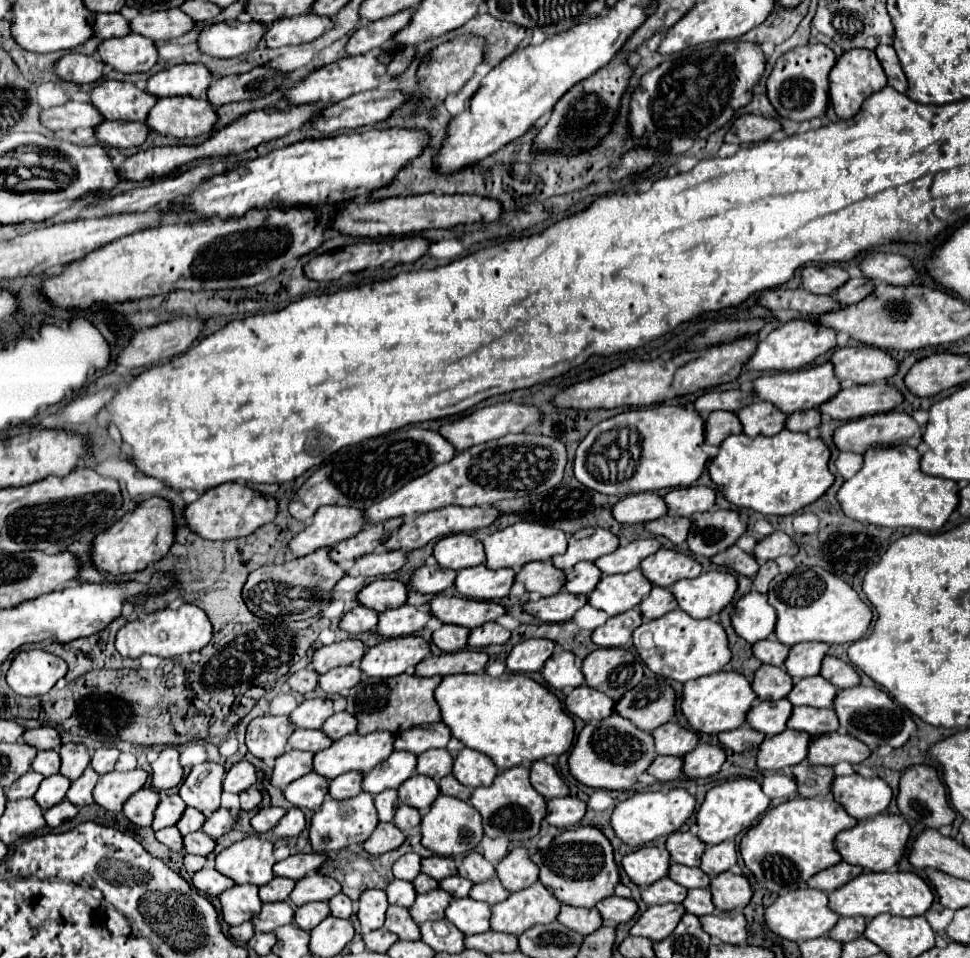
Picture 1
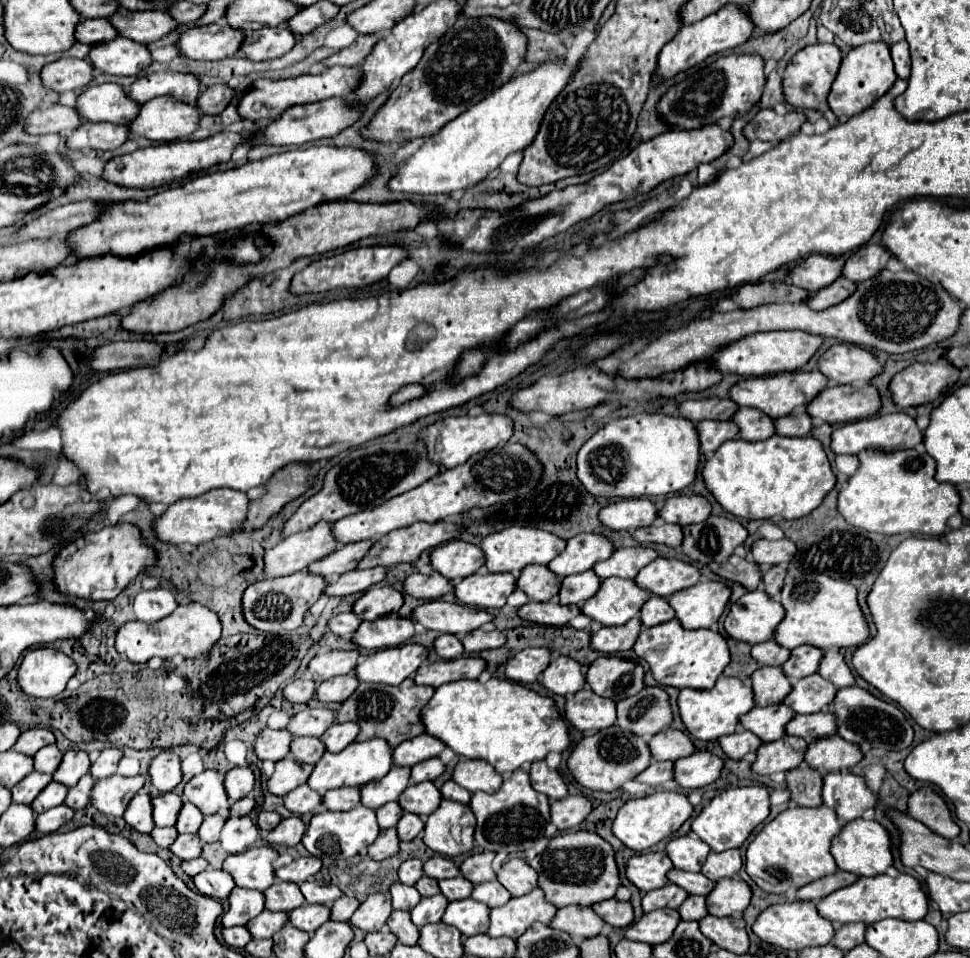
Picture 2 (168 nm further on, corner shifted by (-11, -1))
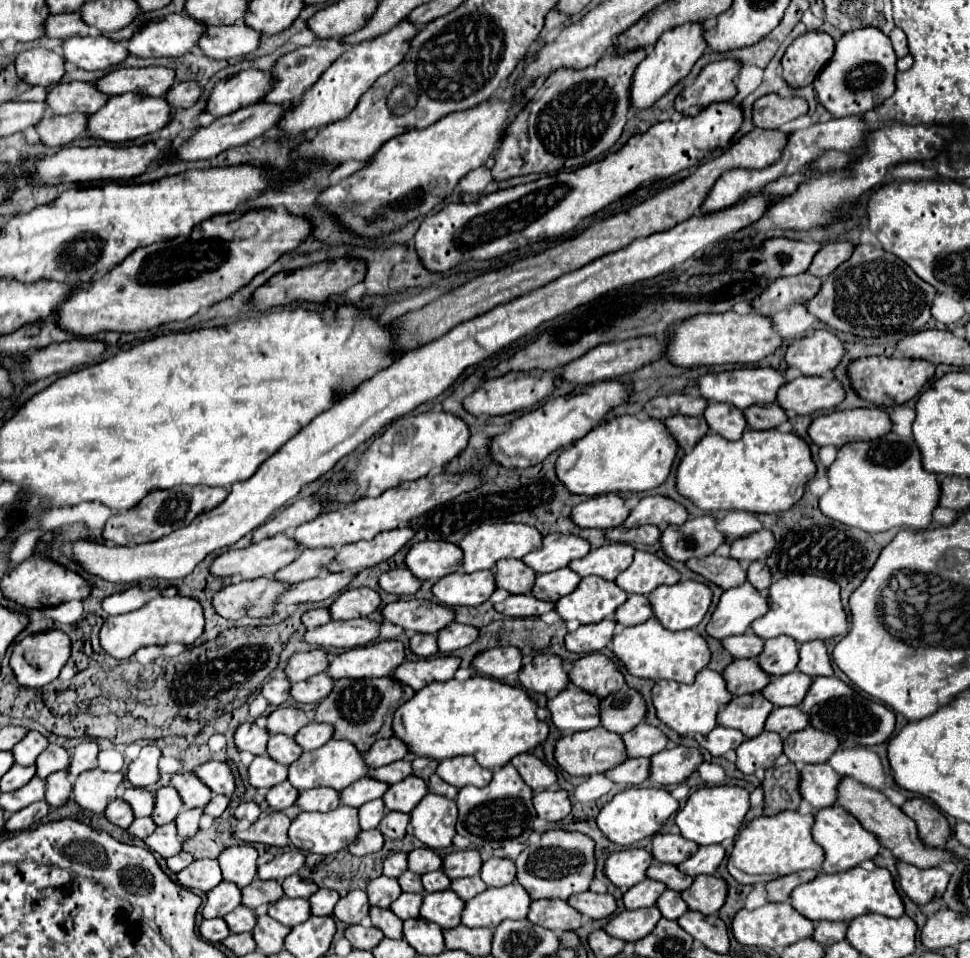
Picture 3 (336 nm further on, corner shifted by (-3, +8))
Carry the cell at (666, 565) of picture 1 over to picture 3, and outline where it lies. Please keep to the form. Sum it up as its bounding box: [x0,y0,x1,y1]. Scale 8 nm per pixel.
[616,552,680,596]

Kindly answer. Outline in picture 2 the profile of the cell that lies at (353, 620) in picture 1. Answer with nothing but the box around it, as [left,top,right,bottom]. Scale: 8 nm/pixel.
[328,613,360,637]

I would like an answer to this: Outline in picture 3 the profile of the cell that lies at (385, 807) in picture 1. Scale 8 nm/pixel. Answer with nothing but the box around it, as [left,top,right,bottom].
[358,798,386,830]

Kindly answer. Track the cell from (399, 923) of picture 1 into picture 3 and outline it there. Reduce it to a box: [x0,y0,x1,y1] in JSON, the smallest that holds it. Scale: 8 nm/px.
[370,908,402,940]

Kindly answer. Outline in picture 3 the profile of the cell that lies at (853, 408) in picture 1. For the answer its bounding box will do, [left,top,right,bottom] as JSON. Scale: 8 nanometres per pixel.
[776,372,844,414]

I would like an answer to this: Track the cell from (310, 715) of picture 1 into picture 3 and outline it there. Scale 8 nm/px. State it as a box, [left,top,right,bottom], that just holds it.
[266,708,310,736]

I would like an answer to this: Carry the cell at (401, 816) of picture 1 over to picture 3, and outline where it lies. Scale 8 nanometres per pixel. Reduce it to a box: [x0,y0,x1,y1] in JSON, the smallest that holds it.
[380,812,410,840]

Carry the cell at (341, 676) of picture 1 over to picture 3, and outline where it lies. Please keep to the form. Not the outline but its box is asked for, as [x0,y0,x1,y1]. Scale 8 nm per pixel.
[290,672,334,702]

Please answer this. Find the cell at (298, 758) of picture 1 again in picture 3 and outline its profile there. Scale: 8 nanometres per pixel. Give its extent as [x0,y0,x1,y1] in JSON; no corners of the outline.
[248,756,288,788]

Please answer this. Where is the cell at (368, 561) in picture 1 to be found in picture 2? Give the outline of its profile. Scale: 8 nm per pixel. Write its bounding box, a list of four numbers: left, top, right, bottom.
[326,567,388,597]

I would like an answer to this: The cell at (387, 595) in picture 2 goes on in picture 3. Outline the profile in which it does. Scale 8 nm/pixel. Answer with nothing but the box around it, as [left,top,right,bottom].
[328,588,380,620]

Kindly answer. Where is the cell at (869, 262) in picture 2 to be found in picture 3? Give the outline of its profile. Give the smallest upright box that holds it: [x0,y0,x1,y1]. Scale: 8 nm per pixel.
[808,242,854,278]

